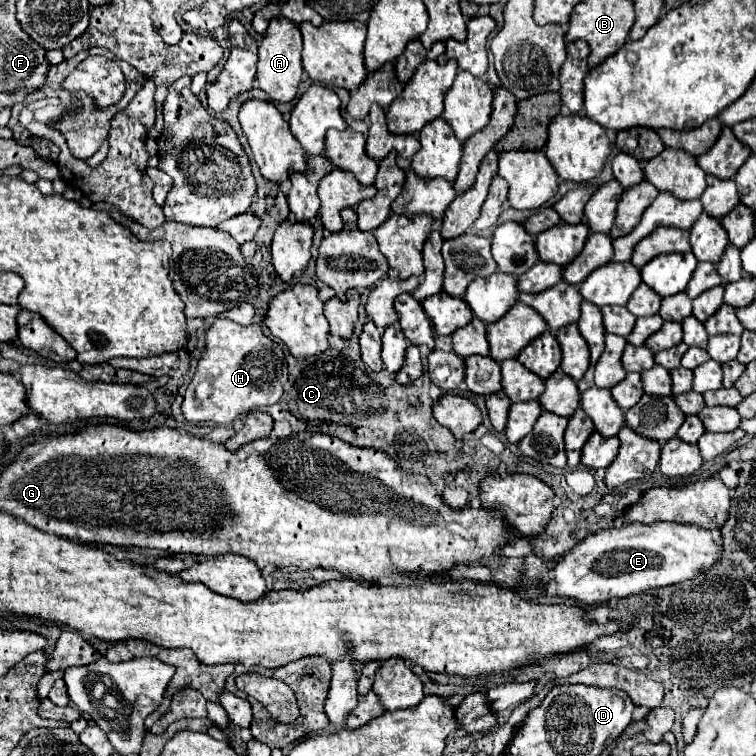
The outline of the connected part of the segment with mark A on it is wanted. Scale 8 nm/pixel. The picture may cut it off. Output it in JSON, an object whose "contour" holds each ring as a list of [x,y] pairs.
{"contour":[[[274,18],[270,20],[268,30],[264,32],[260,50],[258,50],[258,62],[256,62],[256,78],[258,78],[258,86],[276,102],[290,102],[294,100],[296,92],[298,92],[298,84],[302,80],[302,36],[300,30],[294,22],[286,20],[286,18]]]}

